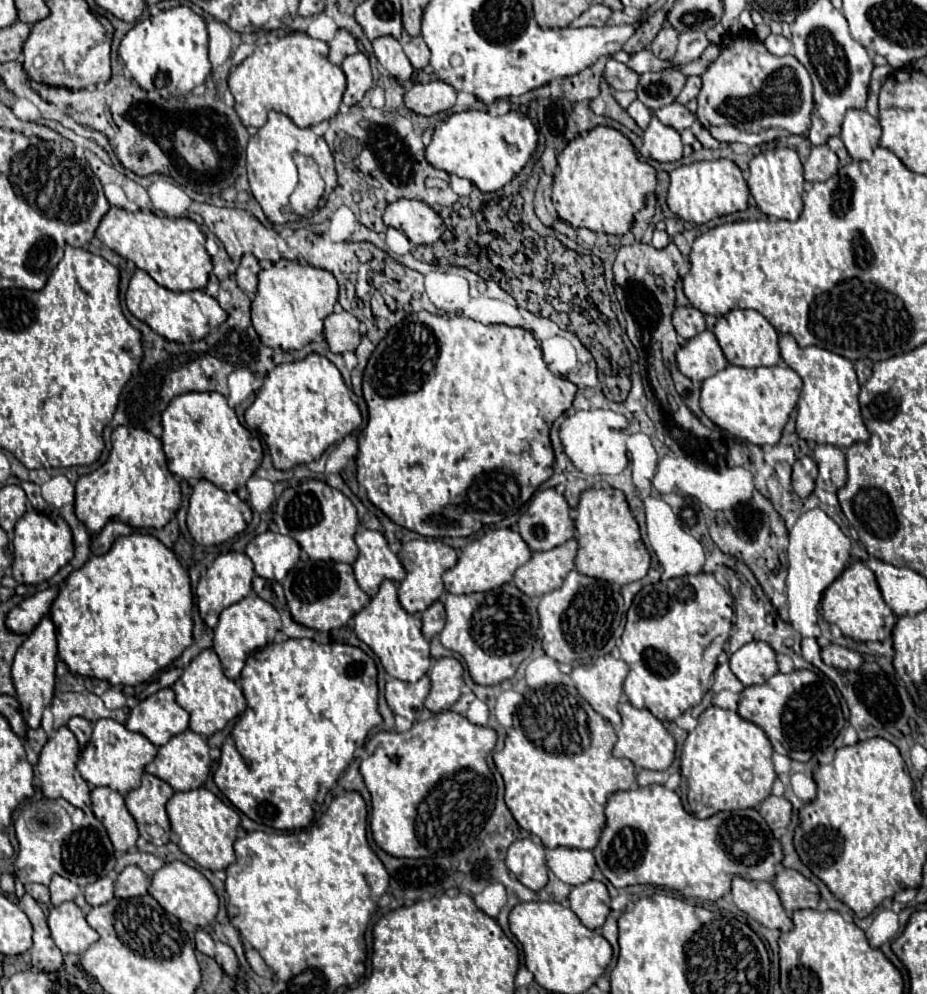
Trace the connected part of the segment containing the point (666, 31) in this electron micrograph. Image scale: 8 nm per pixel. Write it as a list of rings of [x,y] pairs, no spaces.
[[[665,26],[651,44],[651,52],[659,58],[671,58],[677,50],[677,32],[673,26]]]

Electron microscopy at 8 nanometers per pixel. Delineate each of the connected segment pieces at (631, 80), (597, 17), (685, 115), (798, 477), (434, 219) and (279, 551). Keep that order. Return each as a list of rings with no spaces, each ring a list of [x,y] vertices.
[[[611,58],[605,66],[605,80],[613,90],[635,90],[639,84],[639,74]]]
[[[591,4],[579,18],[575,18],[569,26],[571,28],[583,28],[583,26],[605,26],[611,16],[611,10],[603,4]]]
[[[673,102],[673,104],[669,104],[669,106],[663,106],[663,108],[655,110],[653,114],[655,114],[663,124],[673,126],[677,132],[681,132],[681,130],[685,130],[685,128],[691,128],[691,124],[695,122],[695,114],[691,114],[685,106],[677,104],[677,102]]]
[[[801,456],[793,464],[793,490],[801,496],[807,498],[813,488],[815,488],[815,478],[817,478],[817,464],[811,456]]]
[[[397,200],[383,216],[387,226],[407,234],[413,244],[433,244],[445,232],[441,216],[421,200]]]
[[[267,530],[249,542],[245,552],[253,560],[255,572],[261,578],[281,582],[297,564],[301,548],[293,538]]]

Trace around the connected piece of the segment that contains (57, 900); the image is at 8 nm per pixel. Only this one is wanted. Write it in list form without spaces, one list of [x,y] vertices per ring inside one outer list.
[[[59,874],[53,876],[53,880],[51,880],[51,884],[49,884],[49,894],[51,894],[53,906],[59,906],[61,902],[71,900],[71,902],[75,902],[79,908],[87,910],[87,902],[85,902],[83,890],[81,890],[77,884],[73,884],[71,880],[67,880],[67,878],[59,876]]]

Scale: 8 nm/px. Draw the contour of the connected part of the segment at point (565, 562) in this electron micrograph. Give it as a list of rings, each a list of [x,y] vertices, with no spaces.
[[[571,538],[565,544],[547,550],[547,552],[533,552],[531,560],[517,568],[515,572],[515,586],[525,592],[527,596],[543,596],[555,588],[559,588],[565,576],[575,568],[575,554],[577,554],[577,540]]]

